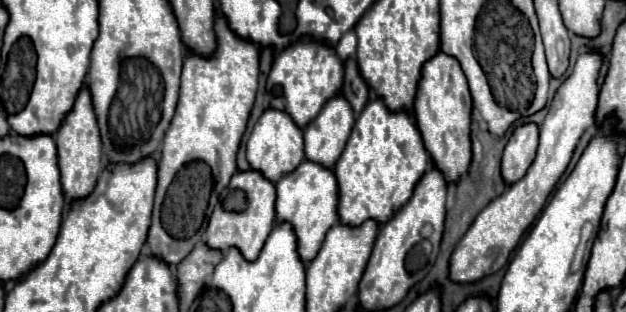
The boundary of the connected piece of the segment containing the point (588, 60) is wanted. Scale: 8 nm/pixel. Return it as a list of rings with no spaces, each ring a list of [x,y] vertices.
[[[580,47],[572,75],[556,89],[554,99],[548,107],[546,119],[540,125],[540,145],[534,163],[522,179],[512,183],[500,197],[496,197],[472,223],[468,233],[456,245],[450,259],[450,277],[458,283],[472,283],[484,275],[490,275],[506,265],[512,249],[518,245],[522,233],[532,225],[536,215],[546,205],[548,195],[556,187],[558,179],[566,171],[572,153],[582,137],[582,133],[596,123],[598,107],[598,75],[604,63],[602,53],[588,47]]]

